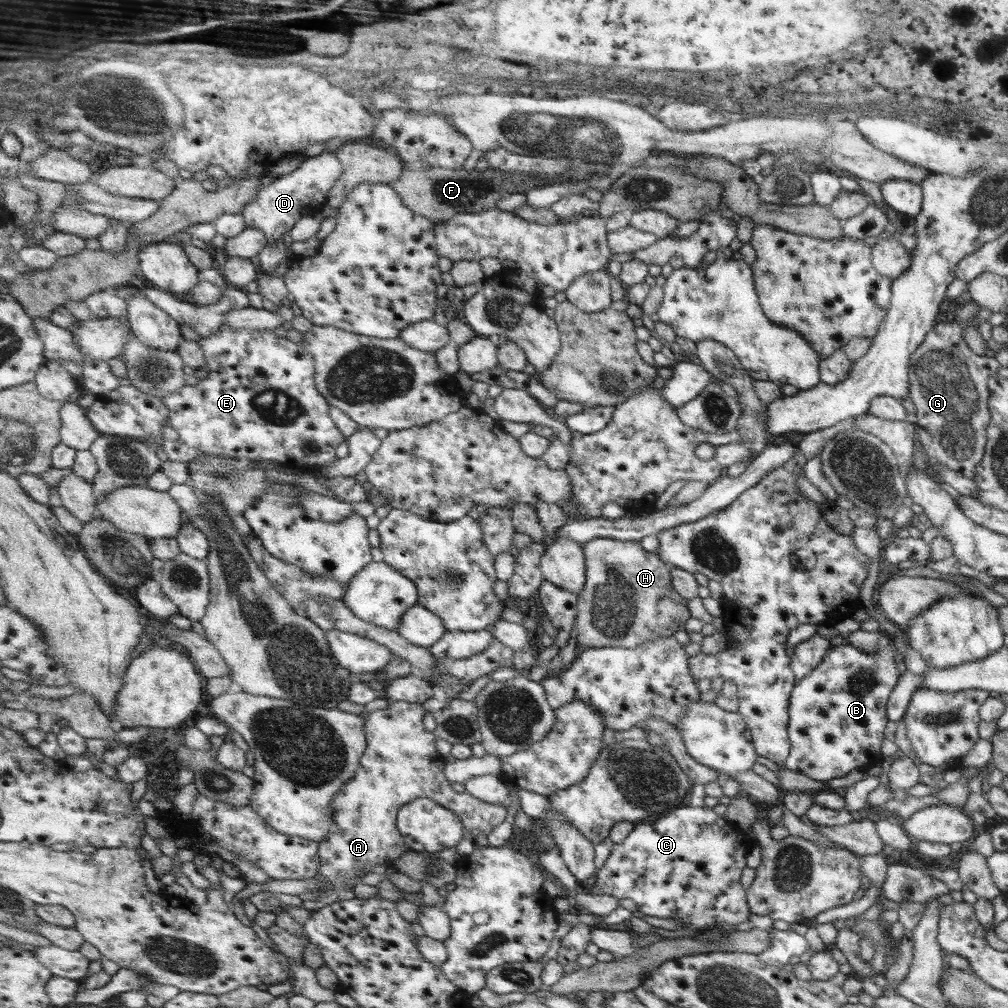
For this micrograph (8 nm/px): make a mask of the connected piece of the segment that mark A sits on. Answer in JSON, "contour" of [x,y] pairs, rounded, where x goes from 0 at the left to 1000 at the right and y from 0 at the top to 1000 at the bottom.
{"contour":[[[386,694],[386,701],[383,704],[374,704],[364,708],[364,732],[366,742],[359,752],[358,764],[354,770],[333,791],[333,816],[335,823],[327,827],[325,831],[316,837],[317,848],[320,858],[317,859],[317,867],[313,870],[319,872],[321,881],[315,881],[313,885],[319,885],[313,894],[301,894],[302,901],[308,905],[320,902],[322,899],[335,894],[344,894],[353,891],[352,879],[357,876],[355,872],[369,865],[369,860],[392,855],[399,851],[405,843],[409,843],[409,837],[403,836],[403,831],[396,821],[396,808],[401,800],[411,796],[413,793],[423,791],[446,802],[456,810],[462,818],[464,829],[467,831],[474,827],[488,827],[492,819],[496,819],[504,812],[504,798],[488,798],[480,793],[472,792],[463,785],[459,788],[448,782],[448,776],[443,772],[443,753],[435,746],[433,734],[435,730],[425,726],[421,712],[425,704],[419,697],[408,697],[405,695]]]}

